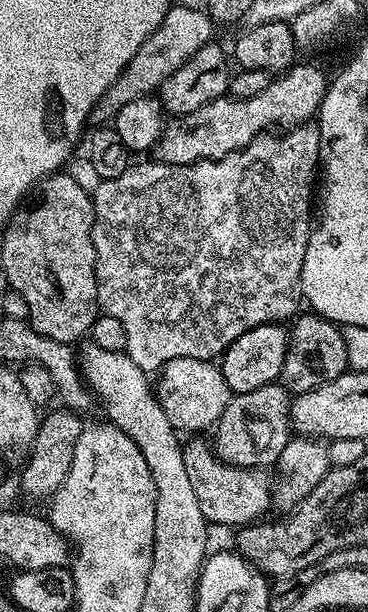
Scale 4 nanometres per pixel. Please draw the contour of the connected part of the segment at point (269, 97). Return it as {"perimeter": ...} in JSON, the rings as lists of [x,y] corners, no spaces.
{"perimeter":[[[295,63],[289,70],[271,79],[266,89],[256,94],[256,98],[214,100],[211,104],[200,106],[200,110],[192,110],[192,114],[177,117],[176,122],[170,122],[174,124],[167,123],[152,149],[153,159],[160,164],[195,164],[201,160],[219,160],[239,152],[257,136],[271,130],[289,130],[313,121],[327,87],[328,76],[316,65]]]}

